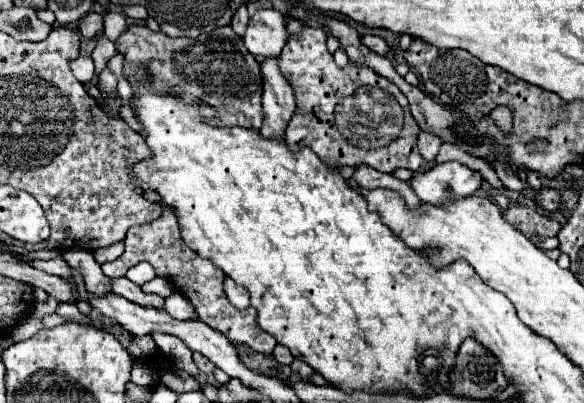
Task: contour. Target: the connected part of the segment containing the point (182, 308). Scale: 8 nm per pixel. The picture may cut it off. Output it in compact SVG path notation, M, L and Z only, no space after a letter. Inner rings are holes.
M173 291L171 297L165 299L165 311L173 319L179 319L179 321L193 321L193 319L197 319L197 313L195 313L191 301L187 297L183 297L181 293L177 293L177 291Z

